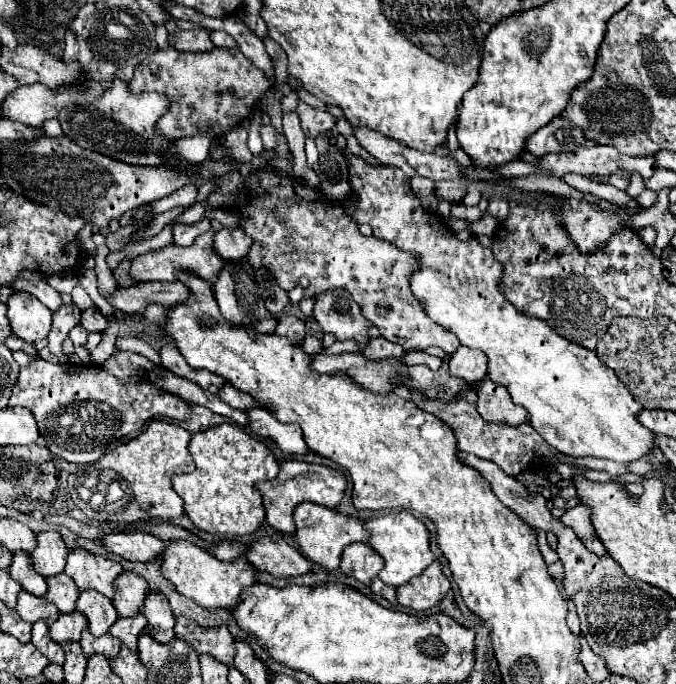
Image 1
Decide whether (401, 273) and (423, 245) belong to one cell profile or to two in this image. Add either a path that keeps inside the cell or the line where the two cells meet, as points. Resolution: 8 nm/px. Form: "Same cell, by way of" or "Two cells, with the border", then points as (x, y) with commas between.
Two cells, with the border (391, 242), (391, 244), (394, 244), (401, 250), (419, 255), (420, 268), (411, 276), (410, 283), (412, 293), (416, 297)

